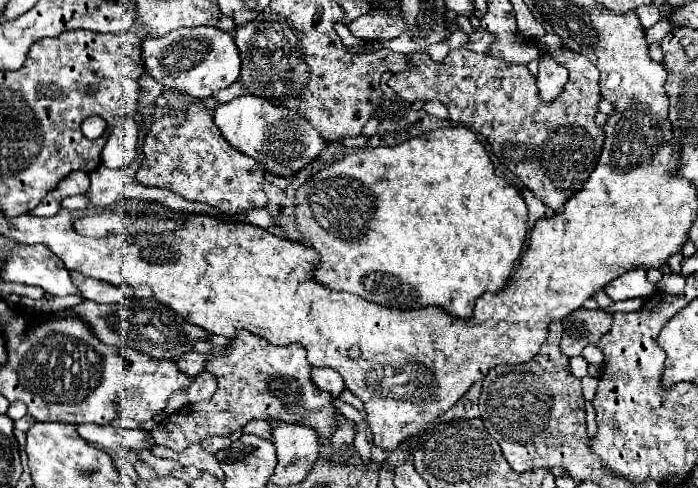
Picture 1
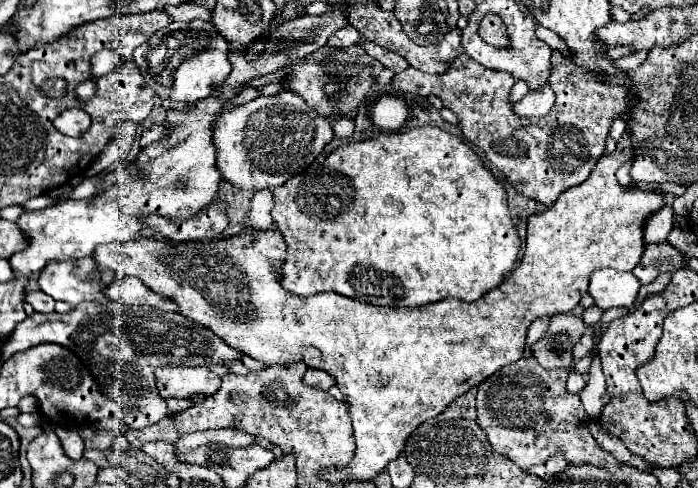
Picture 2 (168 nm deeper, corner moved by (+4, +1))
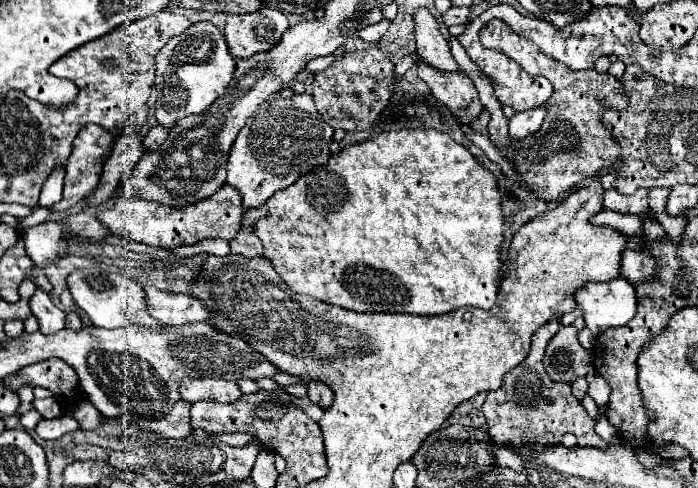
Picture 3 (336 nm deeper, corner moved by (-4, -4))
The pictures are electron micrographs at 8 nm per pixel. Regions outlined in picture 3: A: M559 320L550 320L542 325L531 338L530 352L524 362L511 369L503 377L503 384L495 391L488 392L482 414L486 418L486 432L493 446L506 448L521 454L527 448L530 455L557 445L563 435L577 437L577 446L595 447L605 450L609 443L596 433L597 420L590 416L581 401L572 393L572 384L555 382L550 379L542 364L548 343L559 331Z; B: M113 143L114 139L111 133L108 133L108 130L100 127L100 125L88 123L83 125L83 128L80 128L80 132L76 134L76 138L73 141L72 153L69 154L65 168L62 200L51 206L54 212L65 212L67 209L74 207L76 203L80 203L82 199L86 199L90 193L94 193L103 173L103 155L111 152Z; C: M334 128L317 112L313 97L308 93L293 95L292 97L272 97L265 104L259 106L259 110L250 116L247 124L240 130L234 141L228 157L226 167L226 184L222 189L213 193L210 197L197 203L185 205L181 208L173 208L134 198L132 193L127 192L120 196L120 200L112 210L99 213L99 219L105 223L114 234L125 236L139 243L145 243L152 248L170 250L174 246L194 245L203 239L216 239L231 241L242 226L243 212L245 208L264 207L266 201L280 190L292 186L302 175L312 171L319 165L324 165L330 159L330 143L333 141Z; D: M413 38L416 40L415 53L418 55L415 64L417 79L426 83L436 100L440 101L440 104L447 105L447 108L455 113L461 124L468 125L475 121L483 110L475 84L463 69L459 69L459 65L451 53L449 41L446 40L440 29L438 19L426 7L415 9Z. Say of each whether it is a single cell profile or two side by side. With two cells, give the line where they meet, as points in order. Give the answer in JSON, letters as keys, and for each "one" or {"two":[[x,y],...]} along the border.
{"A":"one","B":"one","C":{"two":[[226,184],[229,184],[241,197],[241,204],[244,208]]},"D":{"two":[[418,56],[440,71],[454,71],[458,69]]}}

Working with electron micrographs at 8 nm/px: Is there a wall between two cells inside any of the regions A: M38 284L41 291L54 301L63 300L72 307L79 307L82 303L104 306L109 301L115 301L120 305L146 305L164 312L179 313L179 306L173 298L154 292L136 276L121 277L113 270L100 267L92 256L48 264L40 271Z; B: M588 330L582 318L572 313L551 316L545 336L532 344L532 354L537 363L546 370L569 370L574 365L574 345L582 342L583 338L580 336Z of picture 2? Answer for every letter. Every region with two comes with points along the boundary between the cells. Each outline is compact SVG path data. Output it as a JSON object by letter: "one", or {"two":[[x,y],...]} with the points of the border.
{"A":{"two":[[120,276],[104,291],[111,300]]},"B":"one"}

